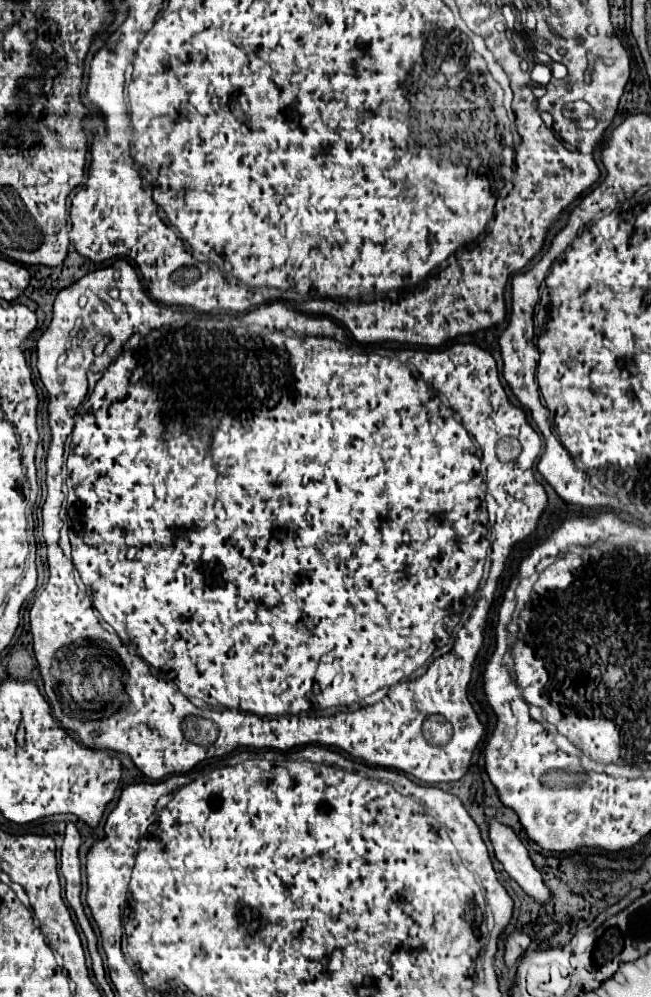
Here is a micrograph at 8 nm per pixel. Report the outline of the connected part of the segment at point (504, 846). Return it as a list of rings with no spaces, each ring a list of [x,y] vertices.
[[[489,820],[489,840],[493,844],[495,858],[503,864],[505,872],[537,902],[547,902],[551,898],[541,874],[533,866],[527,848],[517,838],[517,834],[499,820]]]

